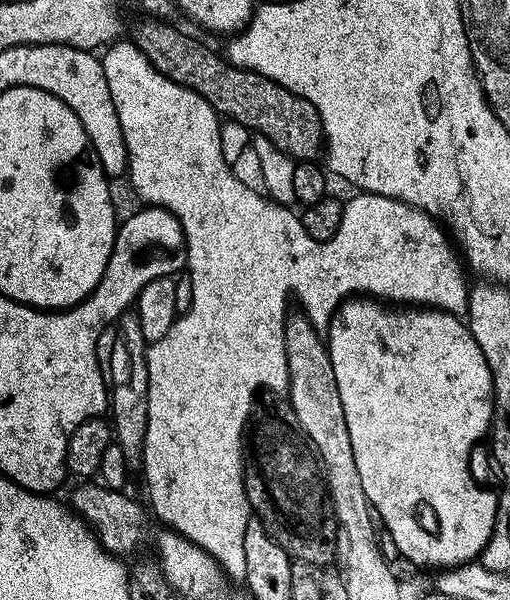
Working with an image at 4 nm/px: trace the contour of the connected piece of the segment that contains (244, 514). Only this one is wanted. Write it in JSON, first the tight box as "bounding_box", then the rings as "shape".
{"bounding_box":[101,40,468,579],"shape":[[[118,40],[115,41],[113,44],[107,45],[105,47],[104,53],[101,55],[101,60],[102,67],[104,68],[104,76],[108,80],[108,92],[112,96],[112,104],[116,108],[116,116],[120,116],[120,128],[124,132],[124,144],[128,148],[128,182],[131,182],[131,184],[134,185],[134,190],[136,193],[139,194],[140,197],[143,198],[143,203],[149,204],[151,206],[161,206],[162,209],[168,210],[170,211],[170,213],[177,216],[178,223],[182,226],[182,232],[186,235],[186,248],[188,251],[186,255],[186,270],[188,271],[189,278],[192,282],[191,308],[188,309],[186,313],[183,313],[181,316],[175,318],[174,323],[172,324],[172,328],[168,328],[168,332],[163,336],[163,338],[161,338],[160,340],[156,340],[155,342],[149,343],[149,345],[145,347],[145,363],[147,366],[147,434],[145,446],[142,447],[140,466],[141,469],[146,469],[146,482],[148,485],[150,485],[150,502],[152,505],[154,505],[154,510],[156,513],[158,513],[158,518],[160,521],[162,521],[162,524],[168,524],[169,529],[175,530],[177,534],[182,534],[183,537],[188,539],[188,541],[194,542],[197,546],[201,546],[204,552],[210,554],[211,557],[213,557],[215,561],[218,562],[219,566],[221,566],[222,568],[223,574],[226,575],[227,579],[241,579],[244,575],[244,532],[248,528],[248,524],[250,523],[252,517],[250,501],[246,499],[246,484],[244,481],[244,438],[242,442],[242,429],[245,428],[246,421],[248,421],[250,418],[250,405],[253,404],[254,393],[256,393],[258,389],[282,391],[285,391],[287,389],[290,380],[291,370],[288,368],[288,364],[286,363],[285,328],[286,317],[288,315],[288,308],[286,308],[286,297],[288,297],[290,294],[290,285],[292,285],[293,282],[319,281],[318,286],[320,289],[322,289],[322,294],[326,298],[332,297],[335,290],[335,292],[338,293],[337,299],[339,301],[353,300],[355,298],[361,297],[375,299],[391,298],[391,300],[394,302],[410,302],[406,304],[413,304],[415,307],[418,308],[437,308],[450,314],[462,316],[465,315],[468,310],[468,285],[466,286],[466,278],[464,275],[462,275],[462,270],[464,271],[464,266],[463,263],[460,261],[459,255],[456,253],[455,247],[453,245],[450,245],[448,248],[444,248],[444,244],[448,241],[448,234],[447,231],[443,229],[443,227],[439,225],[437,221],[435,221],[435,219],[431,218],[429,214],[417,210],[414,206],[407,205],[404,202],[399,201],[397,197],[387,196],[385,193],[382,193],[383,195],[374,194],[375,192],[355,193],[358,195],[356,195],[350,203],[347,201],[345,205],[343,205],[342,223],[340,224],[340,228],[336,232],[336,236],[331,240],[331,242],[318,242],[316,240],[313,240],[312,236],[308,235],[307,229],[304,228],[301,217],[297,213],[294,214],[290,210],[292,208],[289,205],[277,203],[273,200],[267,200],[259,191],[256,191],[257,193],[252,192],[246,185],[243,184],[240,179],[233,176],[231,172],[231,170],[233,170],[231,168],[231,165],[223,160],[223,153],[220,151],[220,118],[219,115],[215,114],[213,108],[210,107],[210,105],[207,104],[207,102],[205,102],[205,100],[203,100],[203,98],[199,96],[196,91],[184,88],[180,84],[176,84],[175,82],[173,82],[173,80],[171,80],[171,78],[169,78],[168,76],[164,76],[163,74],[161,74],[160,71],[157,70],[157,68],[155,68],[155,66],[151,64],[149,60],[146,59],[146,53],[144,53],[144,51],[142,51],[141,48],[139,48],[138,46],[135,46],[133,41],[122,41],[123,40]]]}

